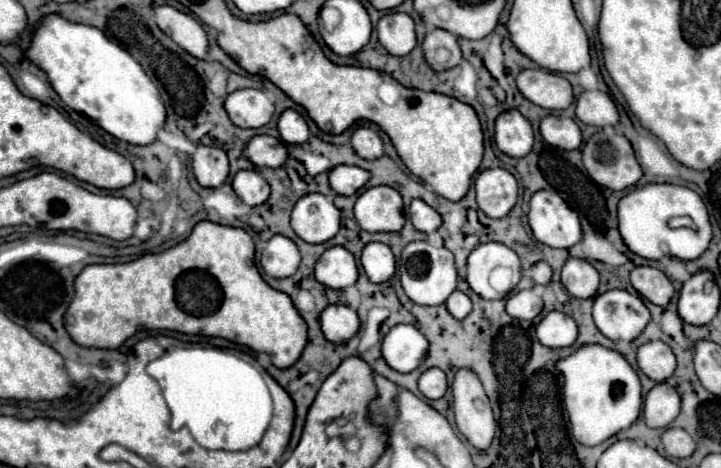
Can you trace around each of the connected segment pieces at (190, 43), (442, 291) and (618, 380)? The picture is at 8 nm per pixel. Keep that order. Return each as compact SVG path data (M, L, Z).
M172 6L154 8L160 30L170 36L190 56L204 60L208 56L208 36L204 28L190 16Z
M428 242L406 244L404 250L402 250L402 256L400 256L398 272L400 272L400 282L402 282L402 288L404 288L406 296L410 300L414 300L416 304L424 304L424 306L444 304L446 298L456 290L454 256L444 246L436 248Z
M586 344L572 356L560 360L556 368L564 374L564 404L570 416L572 434L584 446L598 446L620 430L626 430L640 414L640 378L626 358L598 344Z

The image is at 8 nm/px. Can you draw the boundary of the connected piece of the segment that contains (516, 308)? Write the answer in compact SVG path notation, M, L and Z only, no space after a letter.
M520 290L508 298L506 312L516 320L534 320L542 312L542 298L532 290Z

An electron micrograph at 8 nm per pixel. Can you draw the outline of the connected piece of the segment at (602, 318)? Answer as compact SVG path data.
M608 290L594 298L594 324L610 340L632 342L650 322L642 298L626 290Z

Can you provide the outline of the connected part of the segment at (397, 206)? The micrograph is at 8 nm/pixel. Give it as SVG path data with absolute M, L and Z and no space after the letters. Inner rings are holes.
M374 186L358 196L354 216L366 232L398 232L404 226L402 208L398 190L390 186Z

